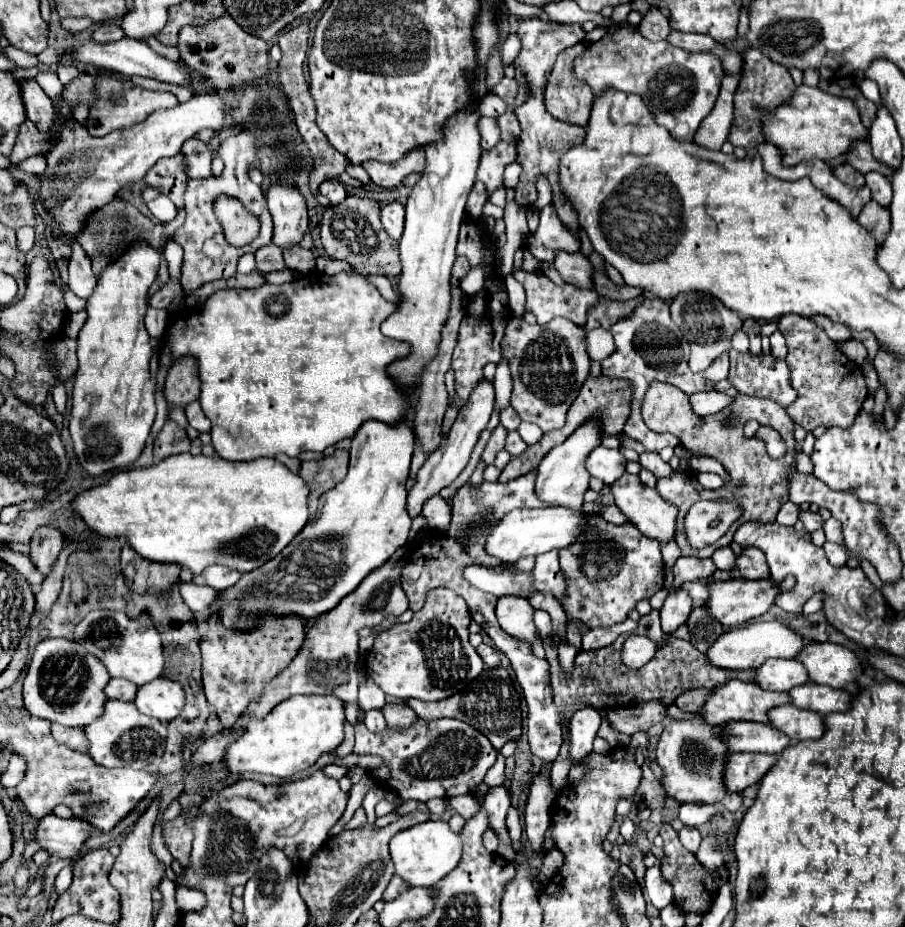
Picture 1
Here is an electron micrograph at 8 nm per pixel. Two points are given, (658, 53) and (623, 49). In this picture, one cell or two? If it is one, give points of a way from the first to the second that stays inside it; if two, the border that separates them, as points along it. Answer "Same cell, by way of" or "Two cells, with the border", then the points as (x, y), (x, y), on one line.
Same cell, by way of (640, 49)

